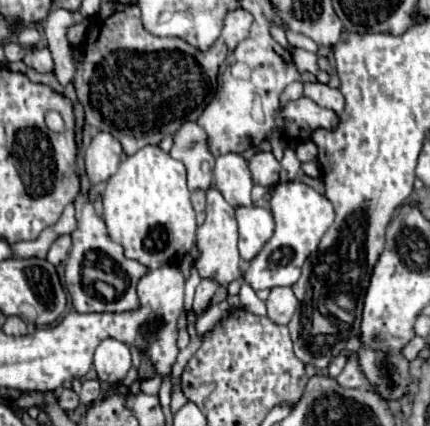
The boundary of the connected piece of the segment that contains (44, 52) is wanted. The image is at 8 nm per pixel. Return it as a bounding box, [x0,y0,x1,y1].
[23,45,55,73]

